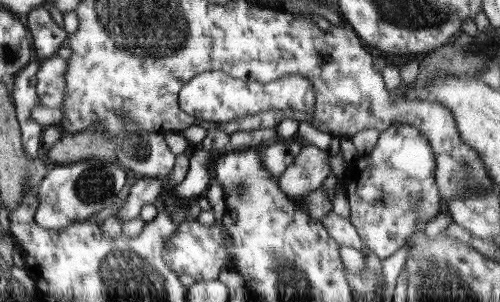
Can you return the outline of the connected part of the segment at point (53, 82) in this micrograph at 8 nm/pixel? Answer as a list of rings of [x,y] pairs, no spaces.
[[[56,54],[44,61],[40,61],[39,73],[36,76],[36,91],[40,94],[43,104],[58,105],[64,102],[66,92],[66,64],[67,60]]]

